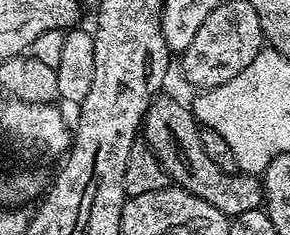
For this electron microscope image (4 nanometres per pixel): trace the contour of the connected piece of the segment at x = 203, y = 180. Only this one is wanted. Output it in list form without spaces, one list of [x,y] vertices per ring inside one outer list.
[[[158,94],[145,110],[143,139],[165,168],[166,175],[176,186],[189,190],[203,201],[210,202],[230,217],[258,210],[265,202],[265,188],[255,175],[223,172],[211,161],[201,140],[202,128],[191,118],[191,111],[177,99]]]

